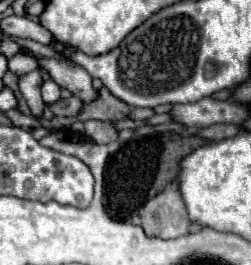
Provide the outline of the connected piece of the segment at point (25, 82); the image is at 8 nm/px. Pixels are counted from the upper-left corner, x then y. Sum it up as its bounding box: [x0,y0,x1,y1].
[20,69,46,119]

